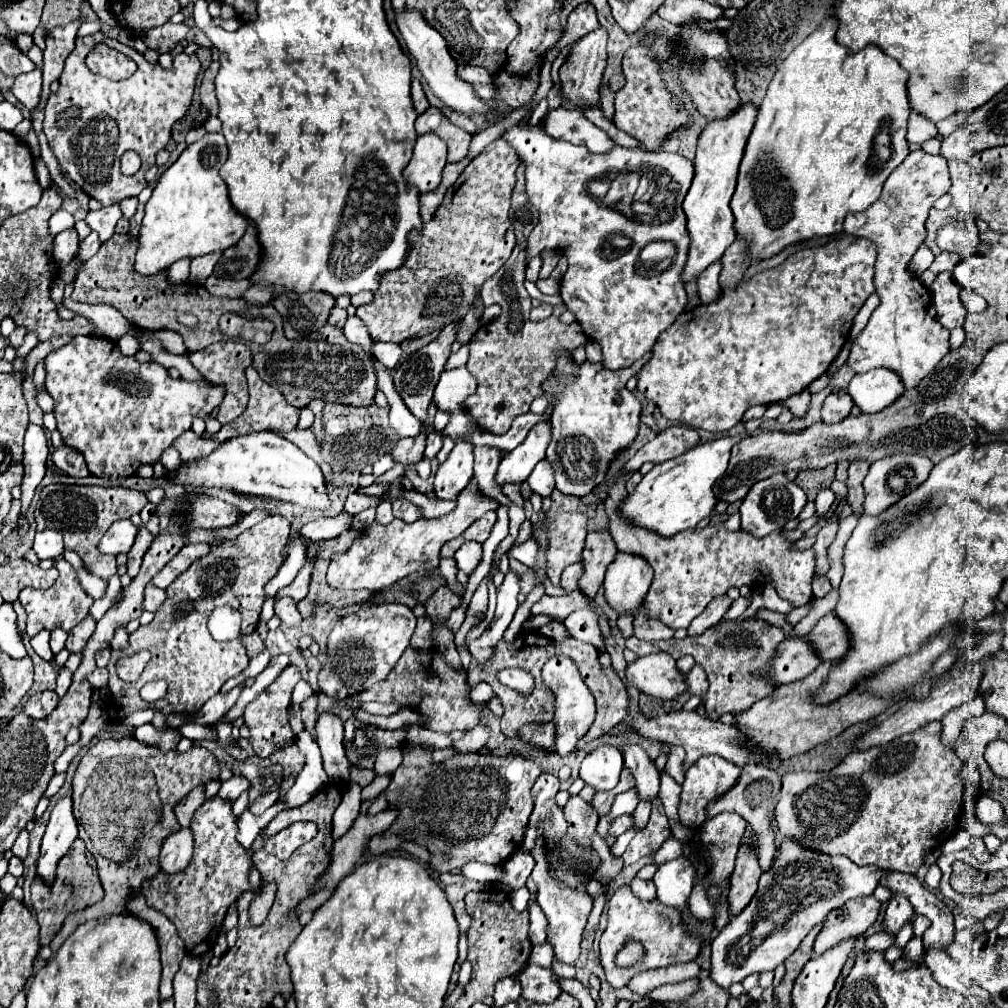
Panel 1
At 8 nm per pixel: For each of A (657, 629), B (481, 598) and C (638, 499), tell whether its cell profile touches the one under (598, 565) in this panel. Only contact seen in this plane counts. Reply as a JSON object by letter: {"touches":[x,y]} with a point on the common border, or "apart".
{"A":"apart","B":"apart","C":"apart"}

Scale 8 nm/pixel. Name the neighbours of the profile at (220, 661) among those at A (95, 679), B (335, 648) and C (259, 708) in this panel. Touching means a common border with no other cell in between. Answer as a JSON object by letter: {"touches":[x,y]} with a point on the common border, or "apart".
{"A":{"touches":[108,676]},"B":"apart","C":"apart"}

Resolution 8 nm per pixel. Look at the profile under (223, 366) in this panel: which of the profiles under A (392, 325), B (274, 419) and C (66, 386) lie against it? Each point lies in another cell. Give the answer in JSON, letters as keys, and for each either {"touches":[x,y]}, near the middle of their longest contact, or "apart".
{"A":"apart","B":{"touches":[247,403]},"C":{"touches":[224,390]}}

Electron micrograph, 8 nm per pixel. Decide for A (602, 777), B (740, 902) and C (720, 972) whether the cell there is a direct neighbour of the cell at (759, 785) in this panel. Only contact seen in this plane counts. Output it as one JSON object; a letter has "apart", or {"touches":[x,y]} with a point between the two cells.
{"A":"apart","B":{"touches":[759,859]},"C":{"touches":[772,862]}}

